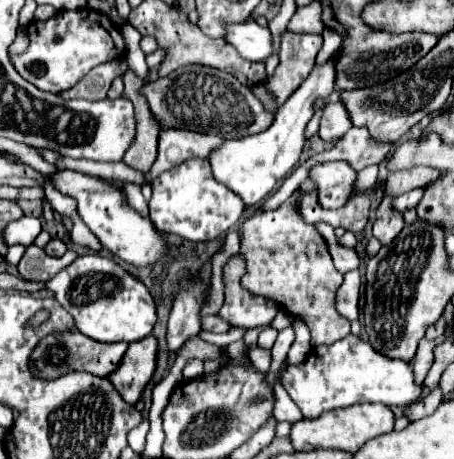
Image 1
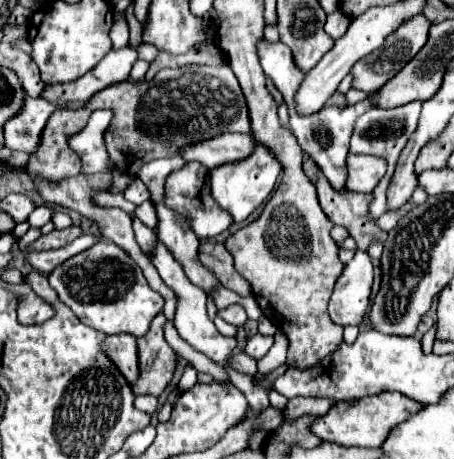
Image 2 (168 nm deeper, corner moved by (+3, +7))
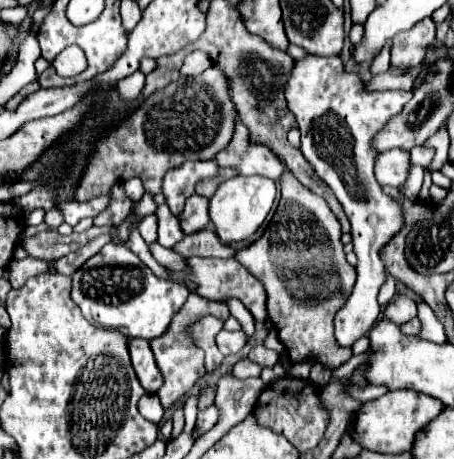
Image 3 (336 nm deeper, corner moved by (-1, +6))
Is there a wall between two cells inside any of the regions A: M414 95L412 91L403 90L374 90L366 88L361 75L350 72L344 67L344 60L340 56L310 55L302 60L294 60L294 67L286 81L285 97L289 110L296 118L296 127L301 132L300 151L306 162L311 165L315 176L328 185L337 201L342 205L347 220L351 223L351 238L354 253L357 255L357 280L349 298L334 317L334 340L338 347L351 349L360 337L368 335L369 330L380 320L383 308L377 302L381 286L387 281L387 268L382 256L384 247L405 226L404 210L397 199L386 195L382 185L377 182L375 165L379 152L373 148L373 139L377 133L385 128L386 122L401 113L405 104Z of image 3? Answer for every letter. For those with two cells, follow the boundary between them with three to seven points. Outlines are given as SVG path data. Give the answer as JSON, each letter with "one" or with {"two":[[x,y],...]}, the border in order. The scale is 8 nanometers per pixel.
{"A":"one"}

